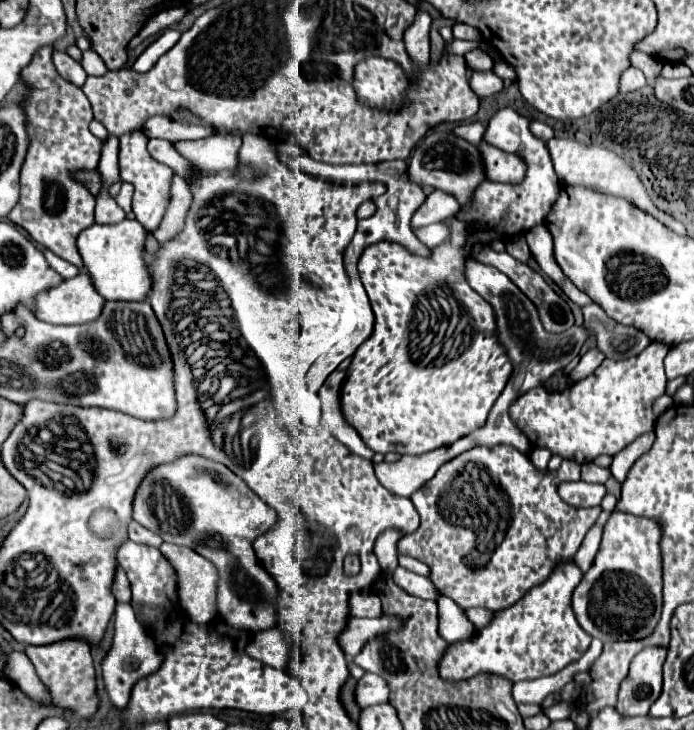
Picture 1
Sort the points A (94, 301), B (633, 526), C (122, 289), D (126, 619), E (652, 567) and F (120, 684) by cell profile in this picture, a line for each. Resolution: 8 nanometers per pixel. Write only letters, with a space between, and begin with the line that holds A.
A
B E
C
D F

